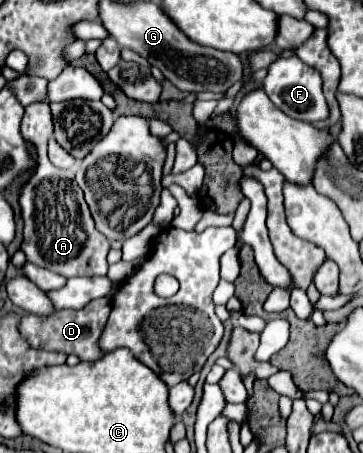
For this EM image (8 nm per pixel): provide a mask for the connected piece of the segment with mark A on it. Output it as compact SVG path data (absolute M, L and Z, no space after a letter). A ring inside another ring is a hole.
M31 104L25 108L21 134L37 146L37 168L27 186L21 190L21 212L25 220L21 250L27 262L39 268L49 268L55 274L71 276L107 276L109 240L95 228L89 206L83 200L83 190L75 182L71 170L55 168L47 158L47 140L53 136L49 104Z

